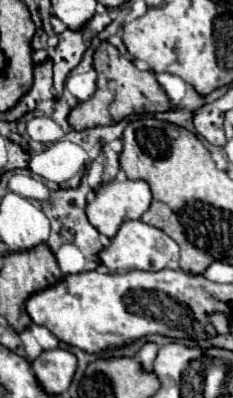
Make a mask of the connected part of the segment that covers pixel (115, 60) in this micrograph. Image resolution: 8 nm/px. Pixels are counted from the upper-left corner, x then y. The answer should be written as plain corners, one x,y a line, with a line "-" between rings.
101,42
97,46
97,50
93,54
93,68
97,72
97,90
89,100
79,102
69,112
67,122
71,124
71,128
85,130
85,128
93,128
99,124
115,124
131,114
163,112
163,110
171,108
169,98
157,84
155,76
151,72
143,72
143,70
135,68
135,64
131,60
127,60
125,56
121,56
121,52
115,46
111,46
109,42

